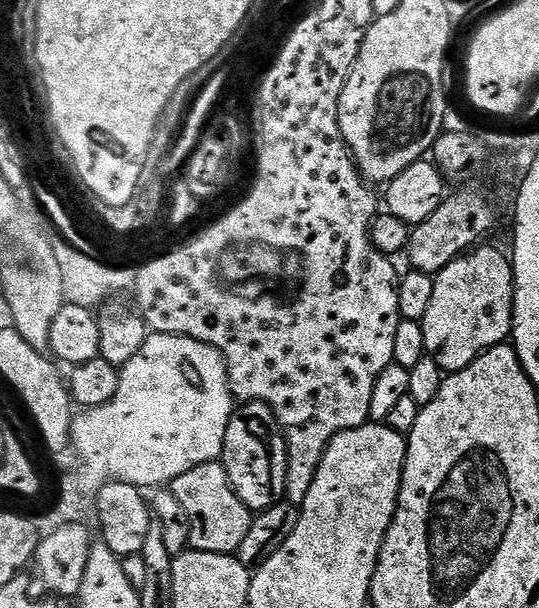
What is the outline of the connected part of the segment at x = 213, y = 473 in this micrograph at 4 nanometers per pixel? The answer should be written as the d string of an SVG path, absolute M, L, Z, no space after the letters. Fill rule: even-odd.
M223 463L203 464L194 466L194 470L186 470L186 474L172 480L170 491L177 506L184 511L188 543L195 551L206 554L239 553L254 513L238 498Z

